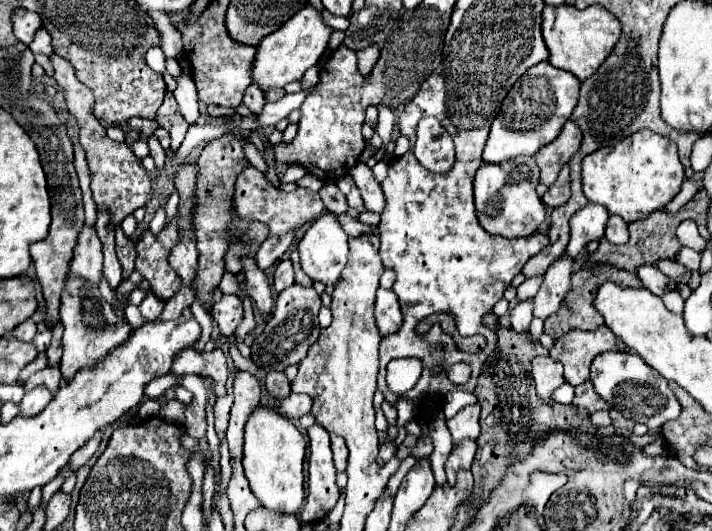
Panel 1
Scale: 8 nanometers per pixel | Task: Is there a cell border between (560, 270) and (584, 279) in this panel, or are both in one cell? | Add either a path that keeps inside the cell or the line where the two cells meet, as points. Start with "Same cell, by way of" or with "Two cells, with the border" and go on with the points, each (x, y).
Two cells, with the border (544, 320), (558, 313), (562, 309), (563, 304), (566, 304), (568, 293), (572, 290), (571, 276), (573, 273)

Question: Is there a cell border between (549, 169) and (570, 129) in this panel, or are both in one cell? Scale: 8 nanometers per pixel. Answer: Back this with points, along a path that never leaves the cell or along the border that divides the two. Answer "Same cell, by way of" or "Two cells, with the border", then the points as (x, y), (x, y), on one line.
Same cell, by way of (566, 151)

